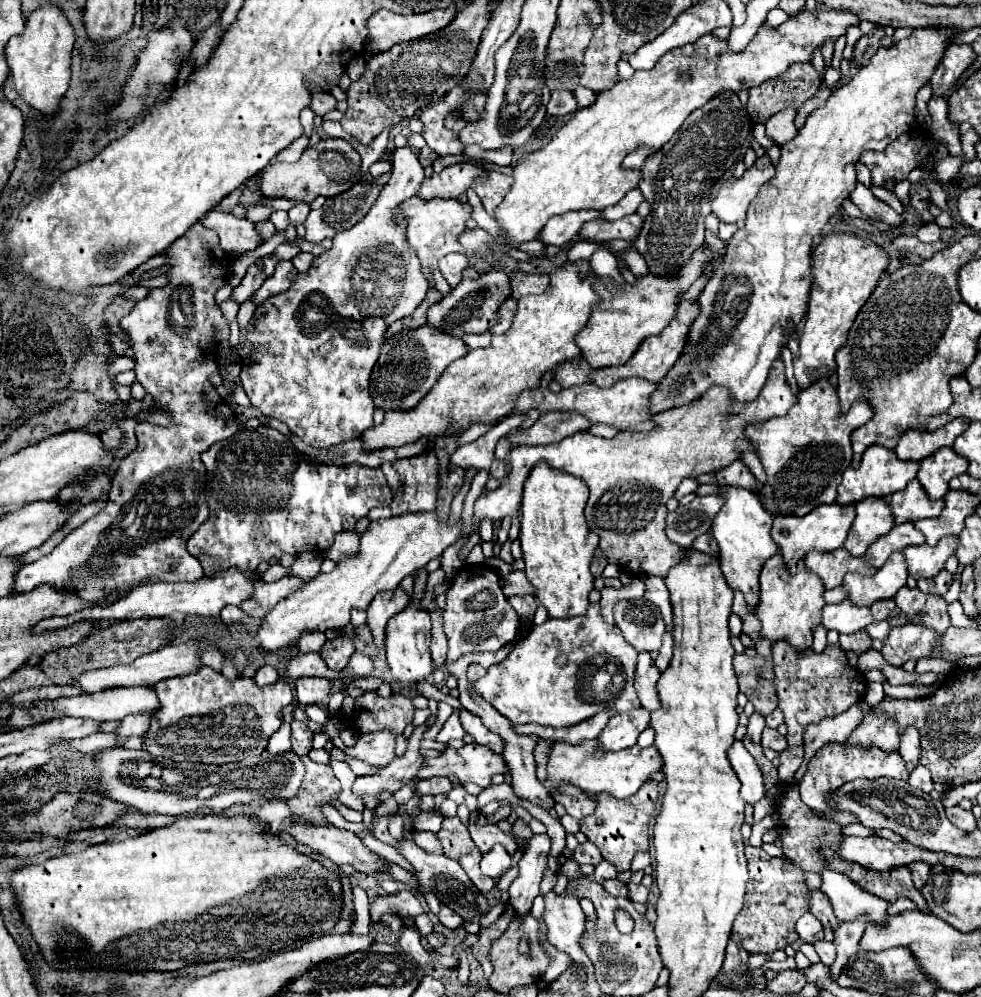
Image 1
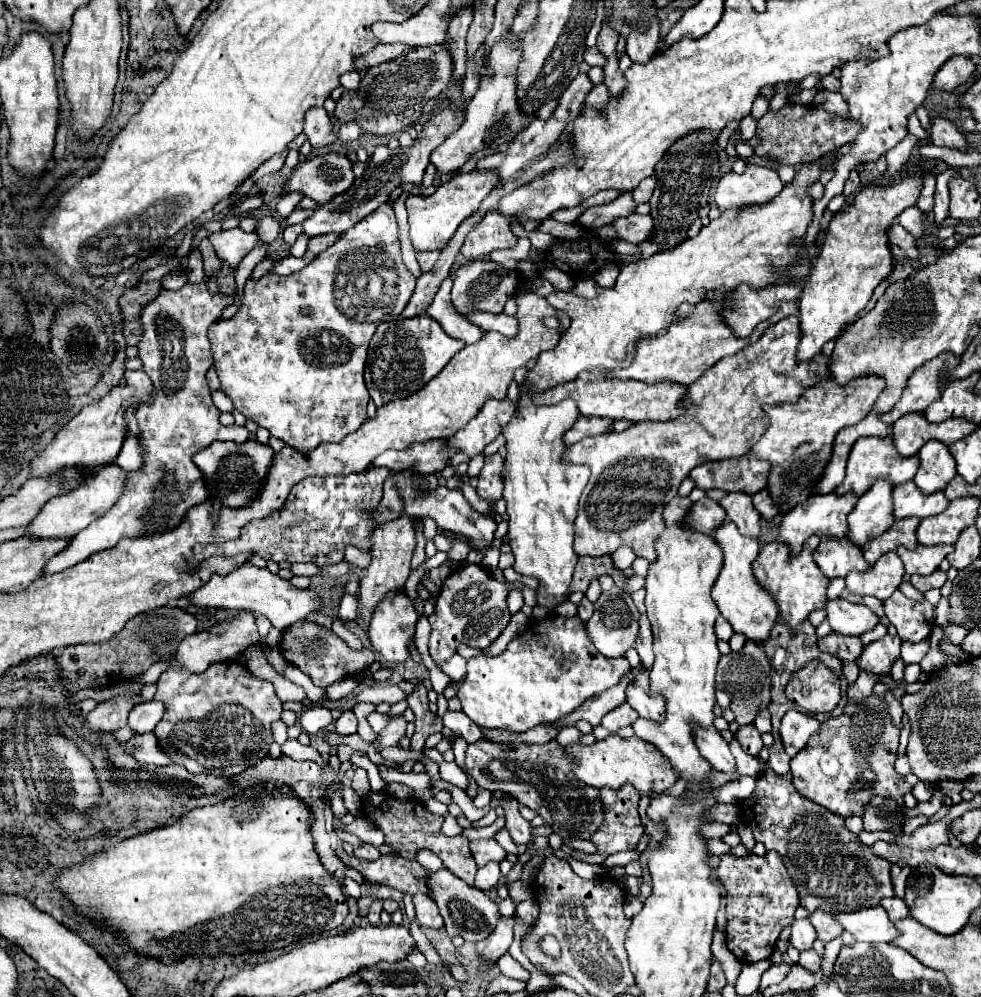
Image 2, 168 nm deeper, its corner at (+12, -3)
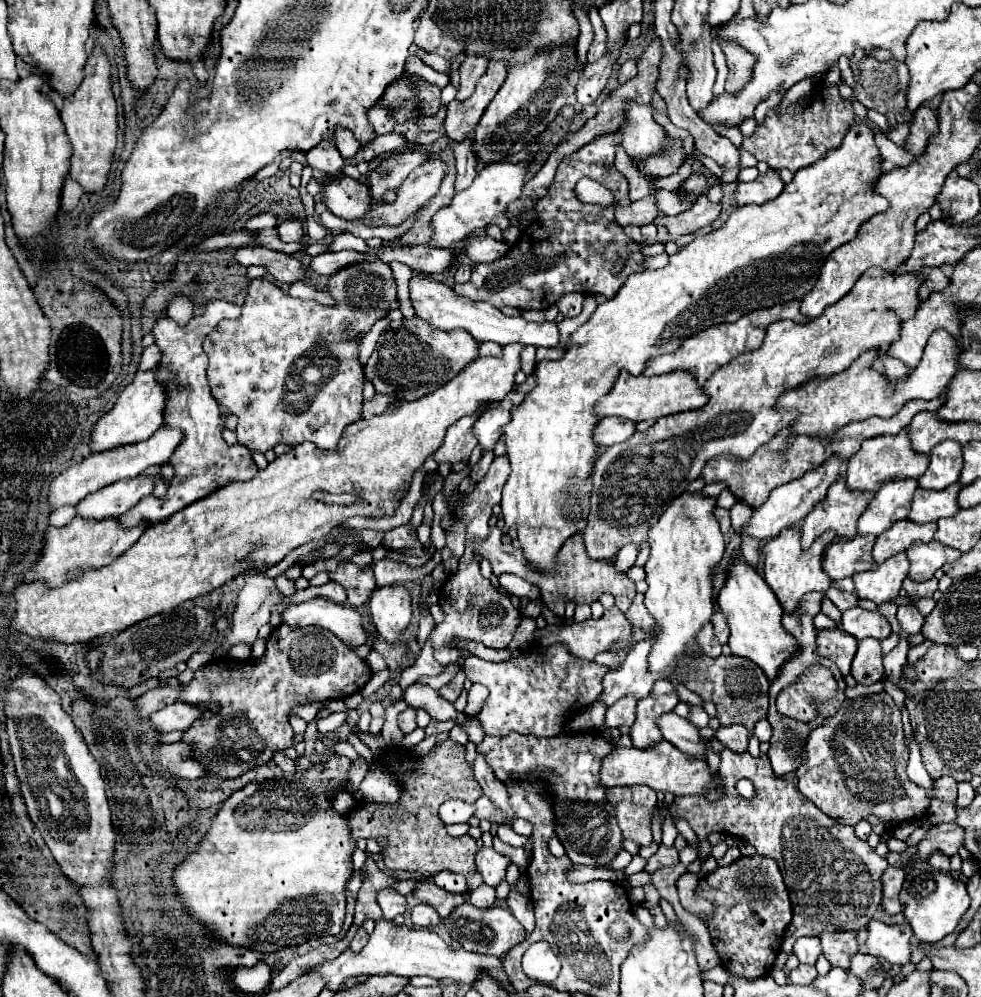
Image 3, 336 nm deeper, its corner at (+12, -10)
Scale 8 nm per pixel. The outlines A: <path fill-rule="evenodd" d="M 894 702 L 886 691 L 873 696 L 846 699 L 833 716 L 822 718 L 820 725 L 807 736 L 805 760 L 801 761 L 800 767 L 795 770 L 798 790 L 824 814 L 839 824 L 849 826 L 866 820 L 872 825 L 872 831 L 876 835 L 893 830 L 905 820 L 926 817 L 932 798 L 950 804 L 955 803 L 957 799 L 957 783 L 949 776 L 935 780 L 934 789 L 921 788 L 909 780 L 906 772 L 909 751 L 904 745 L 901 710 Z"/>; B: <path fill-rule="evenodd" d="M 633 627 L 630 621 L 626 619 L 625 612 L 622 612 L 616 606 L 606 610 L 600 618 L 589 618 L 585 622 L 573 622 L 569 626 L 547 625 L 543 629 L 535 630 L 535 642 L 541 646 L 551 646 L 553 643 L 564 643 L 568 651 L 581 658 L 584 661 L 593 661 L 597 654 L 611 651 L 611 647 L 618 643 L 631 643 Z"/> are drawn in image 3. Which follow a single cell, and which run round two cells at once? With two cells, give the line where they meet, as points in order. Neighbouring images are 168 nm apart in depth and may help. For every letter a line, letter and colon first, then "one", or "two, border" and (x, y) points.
A: one
B: one

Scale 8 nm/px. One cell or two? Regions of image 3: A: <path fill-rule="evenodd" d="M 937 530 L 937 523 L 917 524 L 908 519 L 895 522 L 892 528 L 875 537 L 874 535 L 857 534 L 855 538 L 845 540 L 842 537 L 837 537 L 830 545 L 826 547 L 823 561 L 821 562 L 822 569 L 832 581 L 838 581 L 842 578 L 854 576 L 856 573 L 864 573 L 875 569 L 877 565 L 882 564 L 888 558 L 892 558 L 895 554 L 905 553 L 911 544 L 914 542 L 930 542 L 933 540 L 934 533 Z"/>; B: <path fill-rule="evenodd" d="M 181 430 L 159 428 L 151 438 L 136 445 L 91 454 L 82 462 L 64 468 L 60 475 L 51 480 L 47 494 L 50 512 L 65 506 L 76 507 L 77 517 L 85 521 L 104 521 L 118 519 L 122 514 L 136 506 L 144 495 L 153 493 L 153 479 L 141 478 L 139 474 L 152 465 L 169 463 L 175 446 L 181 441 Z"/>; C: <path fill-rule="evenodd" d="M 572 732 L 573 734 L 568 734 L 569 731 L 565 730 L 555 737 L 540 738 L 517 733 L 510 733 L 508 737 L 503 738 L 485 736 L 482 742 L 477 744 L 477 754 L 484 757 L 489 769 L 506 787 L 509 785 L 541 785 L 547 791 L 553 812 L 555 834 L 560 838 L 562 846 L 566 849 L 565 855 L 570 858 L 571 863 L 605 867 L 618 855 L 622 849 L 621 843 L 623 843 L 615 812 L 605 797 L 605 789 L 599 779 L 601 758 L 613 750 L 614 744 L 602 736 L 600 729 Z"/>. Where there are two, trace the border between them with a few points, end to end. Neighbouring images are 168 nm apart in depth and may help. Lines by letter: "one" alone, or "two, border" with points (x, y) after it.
A: two, border (876, 537), (871, 549), (872, 560), (876, 565)
B: two, border (138, 476), (117, 479), (99, 489), (91, 491), (76, 506)
C: one

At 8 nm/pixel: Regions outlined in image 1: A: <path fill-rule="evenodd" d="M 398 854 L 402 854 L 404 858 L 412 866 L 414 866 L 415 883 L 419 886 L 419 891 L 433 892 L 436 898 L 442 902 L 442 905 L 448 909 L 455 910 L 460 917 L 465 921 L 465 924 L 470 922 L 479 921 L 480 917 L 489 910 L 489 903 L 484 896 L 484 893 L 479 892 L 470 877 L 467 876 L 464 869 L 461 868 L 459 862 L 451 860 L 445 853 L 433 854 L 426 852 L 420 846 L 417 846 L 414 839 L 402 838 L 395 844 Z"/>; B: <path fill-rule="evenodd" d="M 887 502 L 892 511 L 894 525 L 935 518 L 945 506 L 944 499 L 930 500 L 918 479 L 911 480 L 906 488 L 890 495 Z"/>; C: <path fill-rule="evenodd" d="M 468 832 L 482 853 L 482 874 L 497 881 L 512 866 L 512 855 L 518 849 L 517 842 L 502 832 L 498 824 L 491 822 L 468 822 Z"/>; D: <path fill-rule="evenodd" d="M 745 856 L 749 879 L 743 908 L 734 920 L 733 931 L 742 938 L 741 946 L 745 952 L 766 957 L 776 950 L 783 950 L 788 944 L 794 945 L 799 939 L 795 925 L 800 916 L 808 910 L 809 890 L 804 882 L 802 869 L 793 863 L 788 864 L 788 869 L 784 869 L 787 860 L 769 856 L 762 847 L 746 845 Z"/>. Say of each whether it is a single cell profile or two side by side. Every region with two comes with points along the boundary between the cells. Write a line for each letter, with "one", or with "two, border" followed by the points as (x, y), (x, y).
A: one
B: one
C: two, border (482, 853), (495, 843), (499, 843), (512, 854)
D: one

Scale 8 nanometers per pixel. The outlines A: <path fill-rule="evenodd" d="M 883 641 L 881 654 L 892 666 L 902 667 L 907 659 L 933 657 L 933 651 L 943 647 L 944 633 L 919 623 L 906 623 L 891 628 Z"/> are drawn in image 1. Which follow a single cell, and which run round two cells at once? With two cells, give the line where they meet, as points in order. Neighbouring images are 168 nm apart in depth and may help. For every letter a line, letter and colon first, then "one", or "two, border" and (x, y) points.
A: one

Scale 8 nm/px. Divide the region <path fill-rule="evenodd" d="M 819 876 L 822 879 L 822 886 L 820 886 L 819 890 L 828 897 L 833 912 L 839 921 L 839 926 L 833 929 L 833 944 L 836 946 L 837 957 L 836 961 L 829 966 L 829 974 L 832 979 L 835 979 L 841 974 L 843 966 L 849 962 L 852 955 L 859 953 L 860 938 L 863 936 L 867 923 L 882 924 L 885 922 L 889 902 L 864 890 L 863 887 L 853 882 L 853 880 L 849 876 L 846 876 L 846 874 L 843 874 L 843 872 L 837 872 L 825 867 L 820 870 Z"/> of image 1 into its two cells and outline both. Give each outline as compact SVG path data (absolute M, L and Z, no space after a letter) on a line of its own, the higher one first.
M825 867L819 876L822 879L819 890L828 897L838 921L851 921L865 915L867 923L885 922L889 902L864 890L843 872Z
M861 915L851 921L839 921L839 926L833 929L833 944L836 946L837 957L836 961L829 966L829 974L832 979L841 974L843 966L849 962L852 955L859 953L860 938L866 926L867 916Z

